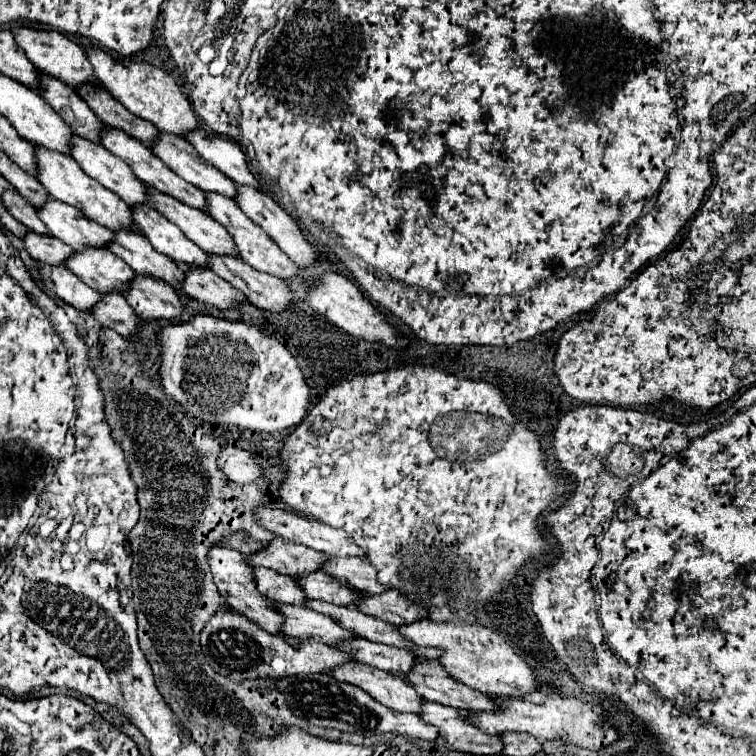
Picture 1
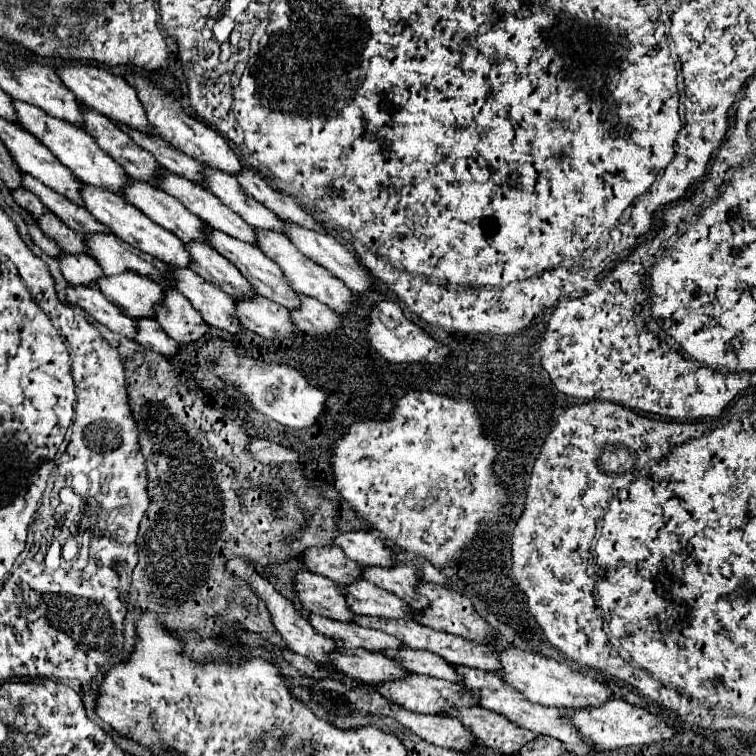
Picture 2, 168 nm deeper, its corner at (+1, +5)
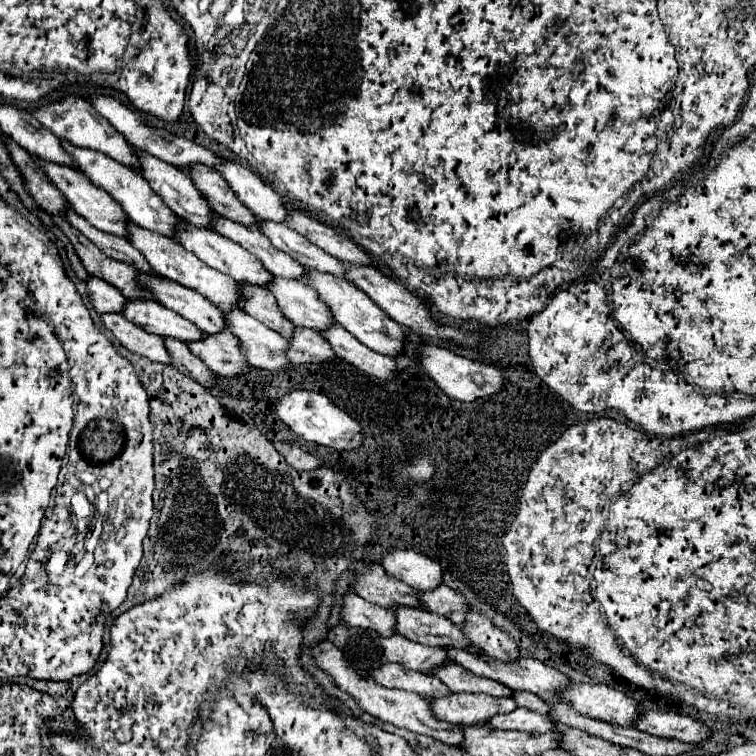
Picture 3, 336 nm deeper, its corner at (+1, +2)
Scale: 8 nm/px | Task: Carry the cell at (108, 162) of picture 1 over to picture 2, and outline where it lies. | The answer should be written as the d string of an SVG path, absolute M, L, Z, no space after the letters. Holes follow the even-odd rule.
M132 178L132 182L128 182L128 190L124 190L124 198L142 210L150 220L176 234L182 242L204 240L204 222L164 190Z

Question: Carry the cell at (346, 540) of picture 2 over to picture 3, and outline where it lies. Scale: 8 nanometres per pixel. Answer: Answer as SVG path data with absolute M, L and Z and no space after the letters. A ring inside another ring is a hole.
M396 549L394 553L388 553L382 559L382 567L388 575L408 583L416 591L432 591L444 583L440 563L412 549Z

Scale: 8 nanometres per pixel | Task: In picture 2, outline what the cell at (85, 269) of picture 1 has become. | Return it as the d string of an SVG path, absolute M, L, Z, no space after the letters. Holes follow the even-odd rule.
M124 270L124 274L116 276L104 274L96 284L102 294L130 318L152 316L152 306L162 298L162 286L158 282L140 278L140 274L132 274L132 270Z

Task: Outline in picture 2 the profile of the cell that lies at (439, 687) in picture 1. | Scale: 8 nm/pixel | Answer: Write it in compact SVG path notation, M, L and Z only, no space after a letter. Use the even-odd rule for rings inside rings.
M456 664L452 668L462 676L462 686L472 690L474 694L478 694L478 698L480 698L478 706L484 706L486 710L496 710L498 714L504 714L506 718L512 718L512 722L516 722L516 726L520 726L520 728L526 728L526 730L536 732L536 734L546 734L546 736L558 738L560 742L566 744L566 750L570 750L574 754L588 754L588 752L592 752L592 746L586 744L580 738L576 728L572 728L570 724L562 722L560 708L546 708L546 706L528 702L522 694L518 694L510 686L506 686L502 682L502 678L498 674L494 674L494 672L484 672L484 670L476 670L476 668L468 668L468 666L456 666Z

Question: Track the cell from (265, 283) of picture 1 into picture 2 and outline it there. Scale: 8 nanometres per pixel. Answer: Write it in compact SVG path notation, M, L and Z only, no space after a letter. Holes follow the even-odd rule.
M298 294L298 298L300 306L296 310L290 310L290 318L298 330L310 334L330 334L340 326L338 314L332 308L306 294Z

